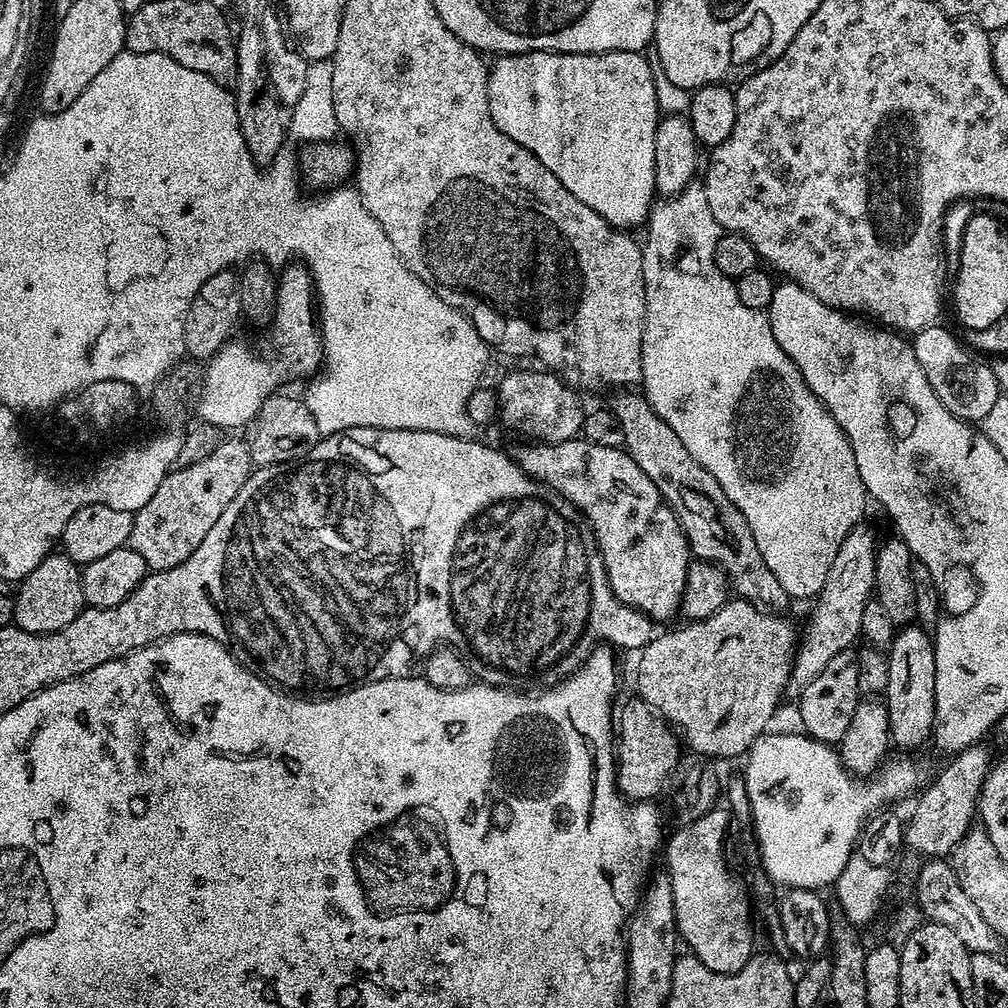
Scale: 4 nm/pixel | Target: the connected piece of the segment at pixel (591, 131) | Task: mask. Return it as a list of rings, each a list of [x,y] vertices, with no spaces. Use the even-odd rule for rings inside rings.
[[[514,52],[511,54],[500,54],[495,57],[496,61],[491,61],[488,69],[488,101],[490,102],[490,114],[502,130],[518,146],[530,150],[574,198],[586,202],[590,210],[602,214],[606,222],[614,228],[625,230],[636,230],[636,228],[647,221],[653,207],[654,199],[657,195],[656,183],[654,182],[654,138],[656,137],[656,126],[662,119],[662,110],[656,101],[656,76],[654,68],[648,65],[647,55],[638,52]]]

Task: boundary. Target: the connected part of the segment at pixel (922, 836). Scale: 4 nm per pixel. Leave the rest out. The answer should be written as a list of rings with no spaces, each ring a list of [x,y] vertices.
[[[983,743],[972,744],[955,753],[949,759],[952,761],[941,770],[940,777],[919,793],[921,796],[916,804],[916,813],[906,820],[906,844],[921,858],[951,857],[958,842],[962,842],[965,834],[972,831],[978,816],[980,791],[994,759],[993,753],[988,753],[984,747]]]

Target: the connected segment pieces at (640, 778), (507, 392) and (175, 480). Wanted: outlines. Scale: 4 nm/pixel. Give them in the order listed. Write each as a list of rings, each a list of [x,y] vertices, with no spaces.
[[[635,698],[618,712],[618,767],[616,787],[629,802],[652,802],[680,764],[682,740],[677,729],[643,698]]]
[[[548,370],[540,372],[512,372],[498,387],[499,419],[509,420],[520,432],[525,432],[525,437],[536,442],[557,444],[563,440],[574,440],[581,435],[584,426],[585,405],[580,405],[577,389],[569,386],[559,376]]]
[[[225,438],[202,462],[194,462],[185,468],[173,467],[162,486],[154,490],[154,498],[142,506],[132,517],[132,529],[127,547],[132,548],[147,562],[153,572],[161,572],[184,564],[202,546],[202,538],[222,518],[222,510],[234,502],[234,494],[242,490],[254,471],[252,455],[243,439]]]

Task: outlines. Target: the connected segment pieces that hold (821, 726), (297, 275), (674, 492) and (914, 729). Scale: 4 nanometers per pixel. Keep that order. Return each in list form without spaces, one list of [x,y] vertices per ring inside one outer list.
[[[855,651],[834,654],[830,662],[826,662],[822,672],[818,674],[810,686],[799,693],[800,720],[804,723],[803,731],[814,740],[829,746],[835,745],[846,732],[854,715],[856,705],[861,702],[862,695],[858,686],[859,658]]]
[[[292,262],[279,276],[279,347],[262,364],[258,357],[252,356],[252,352],[244,352],[244,348],[228,348],[228,352],[220,352],[220,360],[216,360],[216,364],[212,364],[212,372],[208,372],[204,405],[198,410],[203,423],[216,424],[225,430],[236,428],[239,424],[240,427],[247,425],[254,414],[258,414],[265,398],[273,395],[287,376],[308,378],[321,367],[322,332],[314,311],[314,281],[309,269]]]
[[[620,390],[610,401],[612,412],[622,422],[622,434],[624,435],[624,451],[634,462],[638,462],[642,474],[658,486],[662,498],[672,507],[672,513],[678,518],[678,522],[684,531],[684,537],[688,539],[688,547],[691,555],[697,560],[708,561],[716,565],[727,576],[727,583],[734,589],[735,595],[742,600],[748,600],[751,604],[761,605],[769,610],[780,610],[784,603],[790,600],[787,590],[774,578],[770,566],[762,562],[762,554],[758,554],[758,542],[754,542],[754,534],[750,534],[750,526],[726,498],[726,490],[718,486],[718,478],[710,474],[682,446],[678,434],[670,430],[670,426],[663,418],[652,409],[652,404],[647,395],[636,390]]]
[[[904,626],[895,633],[892,646],[886,652],[889,668],[889,684],[886,705],[889,714],[891,743],[897,748],[920,748],[934,736],[936,727],[936,650],[934,640],[919,626]]]

